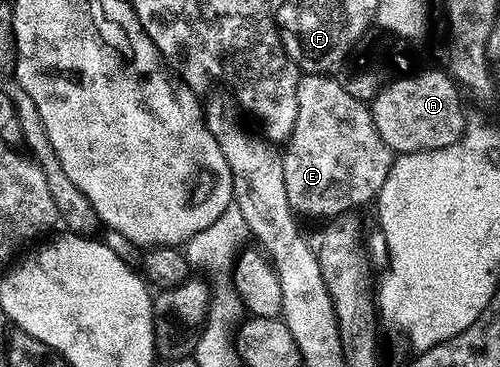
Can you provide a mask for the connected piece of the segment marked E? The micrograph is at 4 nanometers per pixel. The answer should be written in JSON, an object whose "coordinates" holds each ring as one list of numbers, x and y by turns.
{"coordinates":[[303,75,298,78,297,119,291,136,285,142,287,154,283,153,283,178,285,195,289,195,292,213,303,217,330,219,339,214,358,210,358,205,367,205,378,198,381,187,391,170,393,154,384,143,371,118,371,110,359,101,331,75]]}

